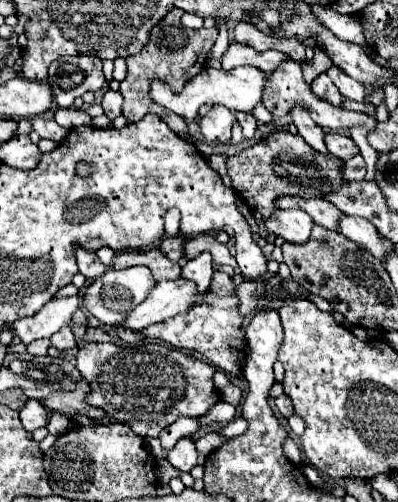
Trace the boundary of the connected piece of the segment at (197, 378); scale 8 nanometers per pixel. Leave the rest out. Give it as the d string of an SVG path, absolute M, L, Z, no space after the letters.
M159 342L137 346L87 344L77 354L77 370L91 386L87 402L103 408L139 436L159 436L177 418L203 416L221 400L213 384L215 368L211 364Z

